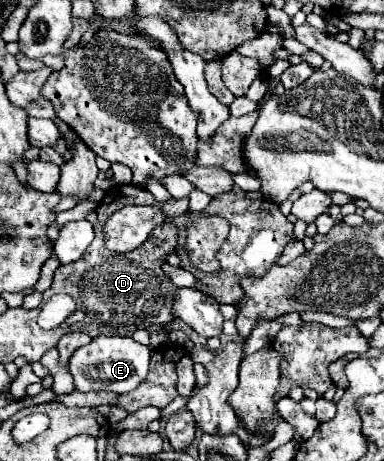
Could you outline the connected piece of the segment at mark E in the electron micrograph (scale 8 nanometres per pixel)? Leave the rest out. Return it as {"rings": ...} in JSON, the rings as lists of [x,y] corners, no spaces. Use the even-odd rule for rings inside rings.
{"rings":[[[93,337],[91,343],[79,347],[69,357],[67,369],[73,375],[73,385],[77,391],[113,391],[113,393],[129,393],[133,391],[149,371],[149,347],[139,345],[131,337]]]}

